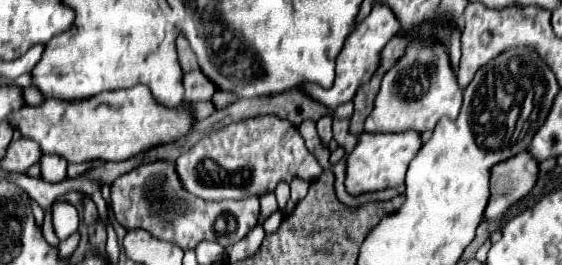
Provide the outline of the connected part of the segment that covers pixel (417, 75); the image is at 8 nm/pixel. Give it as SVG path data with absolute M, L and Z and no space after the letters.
M421 35L419 39L407 43L403 55L397 59L391 71L385 73L381 81L381 89L375 97L373 111L365 119L365 131L367 133L399 133L405 129L415 129L423 133L427 129L433 129L443 115L449 115L449 119L457 119L461 109L461 99L463 99L463 89L459 87L455 69L451 67L451 61L449 61L449 45L445 45L435 35Z

